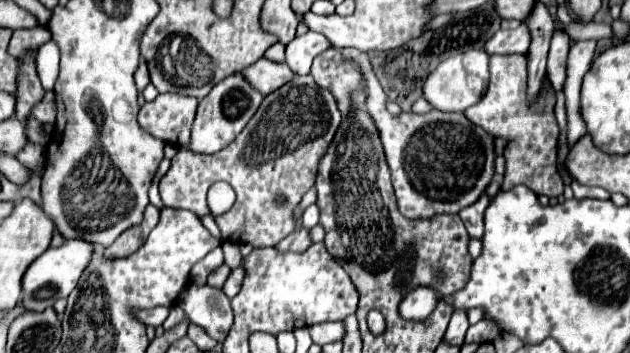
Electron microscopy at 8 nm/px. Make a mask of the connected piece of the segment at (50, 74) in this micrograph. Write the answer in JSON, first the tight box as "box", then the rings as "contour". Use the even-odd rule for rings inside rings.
{"box":[37,42,59,90],"contour":[[[47,42],[37,52],[37,74],[45,90],[53,90],[59,74],[59,48],[55,42]]]}

